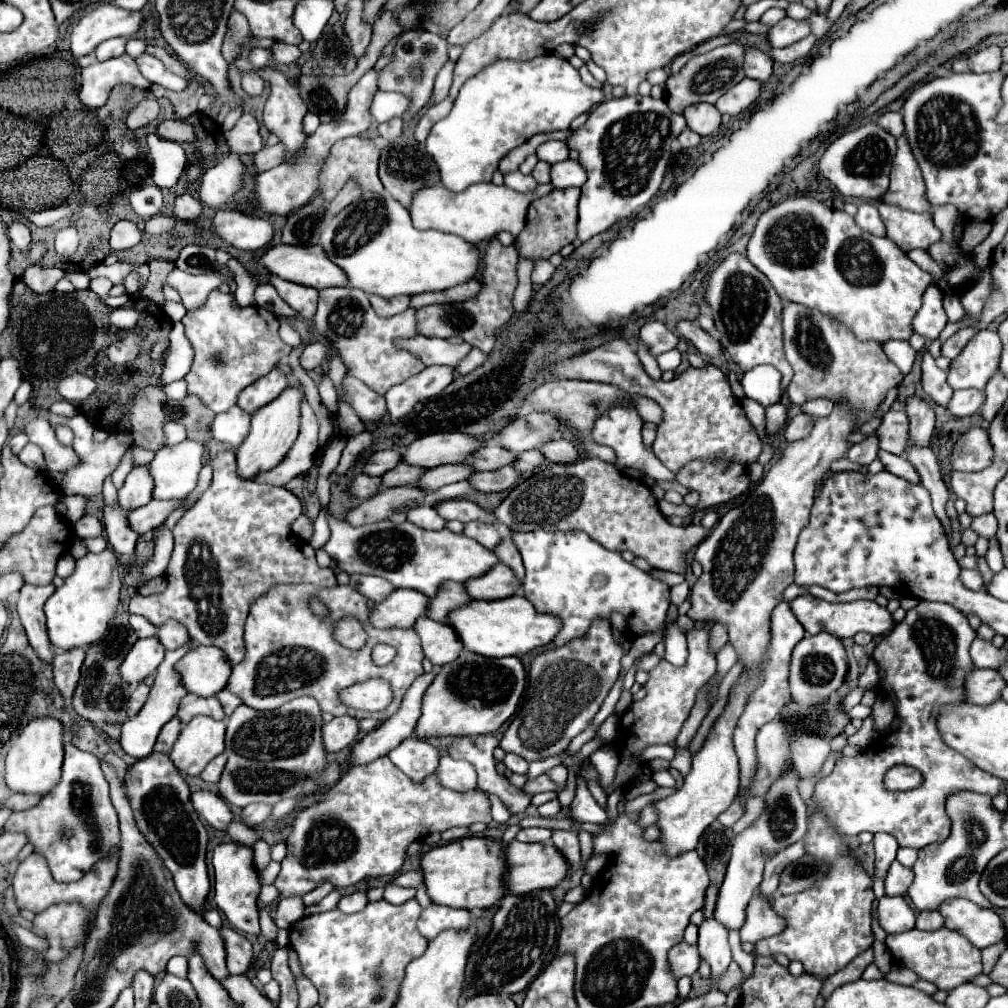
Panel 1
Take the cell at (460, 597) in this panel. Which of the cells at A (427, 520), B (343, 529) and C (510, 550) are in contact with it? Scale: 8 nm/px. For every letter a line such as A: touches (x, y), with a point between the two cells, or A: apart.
A: apart
B: touches (446, 580)
C: apart

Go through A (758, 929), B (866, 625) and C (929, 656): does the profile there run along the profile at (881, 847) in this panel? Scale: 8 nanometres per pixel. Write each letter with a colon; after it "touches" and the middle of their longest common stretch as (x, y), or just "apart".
A: apart
B: apart
C: touches (889, 834)

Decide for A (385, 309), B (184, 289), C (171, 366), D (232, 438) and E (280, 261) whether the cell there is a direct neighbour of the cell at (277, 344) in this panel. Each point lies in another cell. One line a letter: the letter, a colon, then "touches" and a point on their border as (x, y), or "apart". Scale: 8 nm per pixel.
A: apart
B: touches (204, 300)
C: touches (190, 345)
D: touches (226, 410)
E: apart

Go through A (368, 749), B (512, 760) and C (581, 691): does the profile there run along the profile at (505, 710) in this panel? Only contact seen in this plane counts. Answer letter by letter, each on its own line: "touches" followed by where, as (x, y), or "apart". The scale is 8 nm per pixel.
A: touches (420, 702)
B: apart
C: touches (521, 695)

